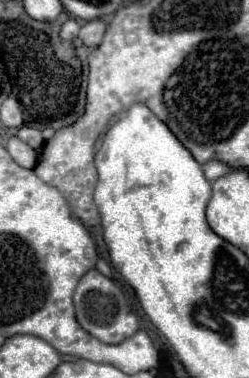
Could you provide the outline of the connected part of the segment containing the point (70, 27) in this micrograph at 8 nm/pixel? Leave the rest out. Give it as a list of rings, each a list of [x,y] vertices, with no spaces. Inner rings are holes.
[[[68,19],[64,25],[62,25],[62,31],[60,31],[60,37],[64,41],[74,41],[78,37],[78,29],[80,25],[74,21],[74,19]]]

